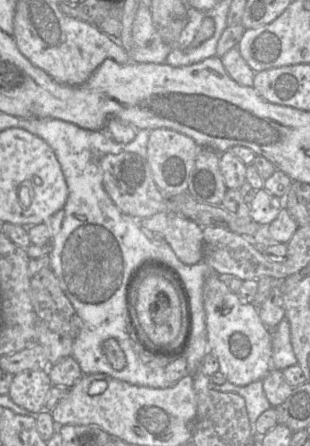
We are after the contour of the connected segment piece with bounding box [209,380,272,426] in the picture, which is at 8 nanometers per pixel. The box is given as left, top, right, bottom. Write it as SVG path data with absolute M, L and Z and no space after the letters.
M210 380L209 387L219 392L235 392L242 396L246 403L246 409L251 426L256 424L258 417L272 406L265 396L263 381L257 380L246 386L237 386L228 381L224 384L215 384Z

